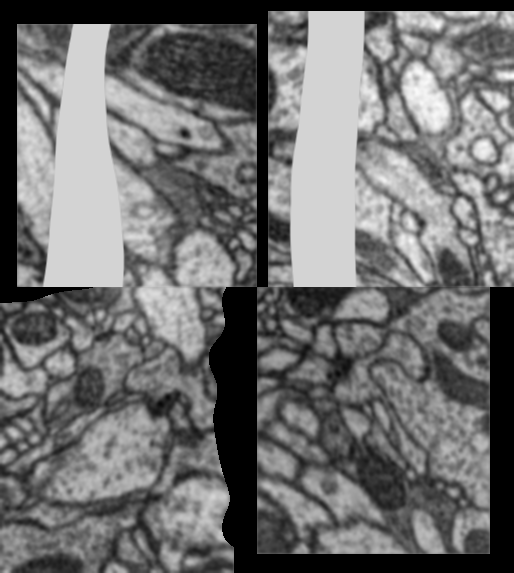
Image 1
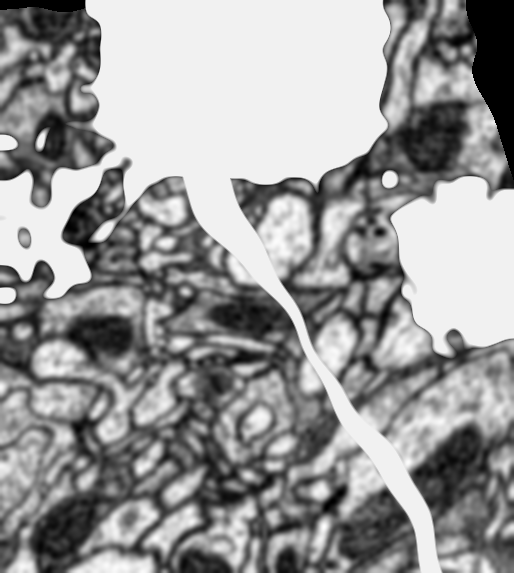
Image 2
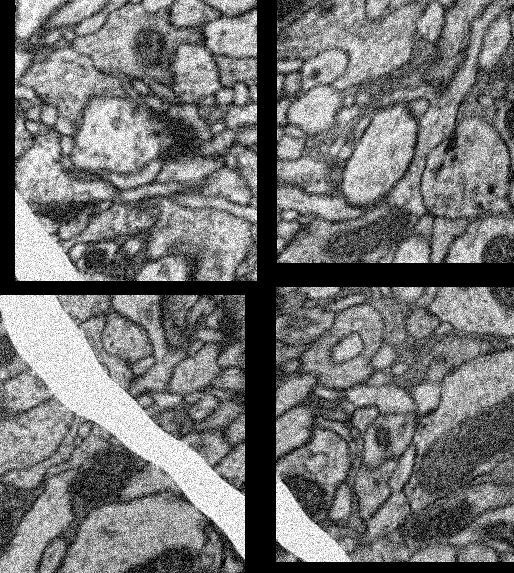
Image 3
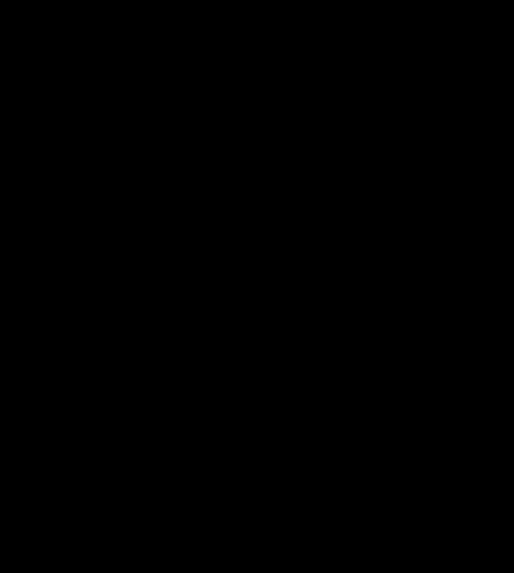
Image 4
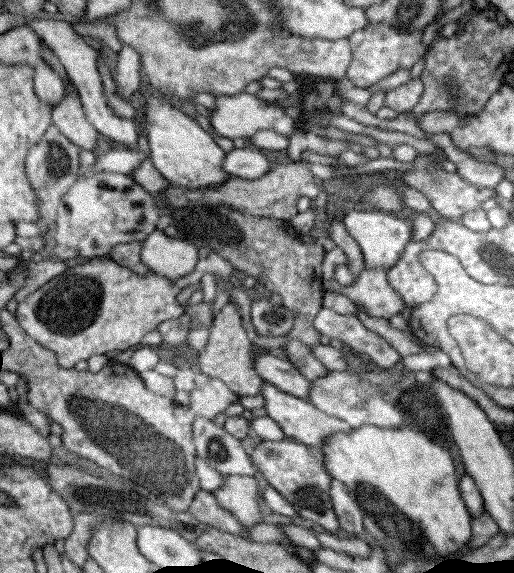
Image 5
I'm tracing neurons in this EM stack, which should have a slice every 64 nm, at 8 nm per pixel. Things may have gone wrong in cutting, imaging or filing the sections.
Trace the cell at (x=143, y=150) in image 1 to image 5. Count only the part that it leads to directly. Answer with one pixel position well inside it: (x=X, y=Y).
(x=126, y=82)

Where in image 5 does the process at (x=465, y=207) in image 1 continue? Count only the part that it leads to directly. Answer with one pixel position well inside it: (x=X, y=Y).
(x=239, y=428)

